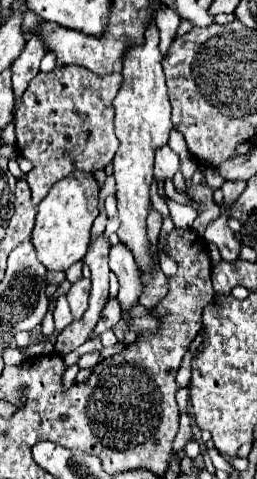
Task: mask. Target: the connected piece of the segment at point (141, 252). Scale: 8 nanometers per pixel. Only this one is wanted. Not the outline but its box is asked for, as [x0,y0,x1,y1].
[112,18,172,272]

